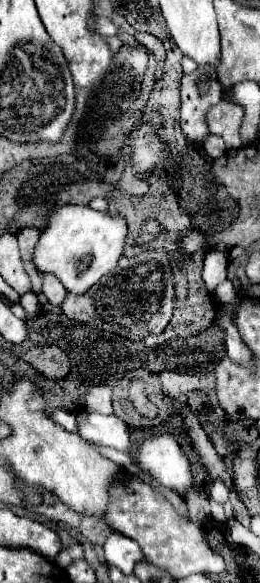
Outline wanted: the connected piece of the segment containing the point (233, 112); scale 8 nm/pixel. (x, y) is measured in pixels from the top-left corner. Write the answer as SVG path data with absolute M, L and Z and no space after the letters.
M223 99L221 103L207 109L205 121L207 121L207 127L211 133L223 137L229 151L241 149L241 145L243 145L243 141L239 137L239 127L243 121L243 109L241 107Z

